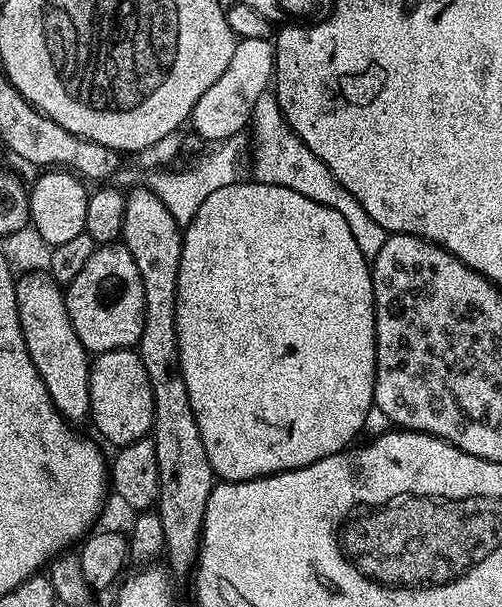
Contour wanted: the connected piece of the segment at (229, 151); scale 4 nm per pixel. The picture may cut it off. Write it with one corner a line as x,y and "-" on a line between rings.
241,135
219,142
215,147
209,149
212,150
196,159
201,159
201,161
194,162
189,169
184,169
181,173
156,171
149,176
152,178
146,181
147,188
151,189
154,195
158,195
158,199
162,199
162,203
166,203
166,211
170,211
170,215
174,215
174,219
182,227
192,222
194,215
198,215
198,207
202,207
202,203
213,191
218,191
222,187
230,187
241,180
240,164
244,161
244,152
247,149
249,152
250,141
247,136

